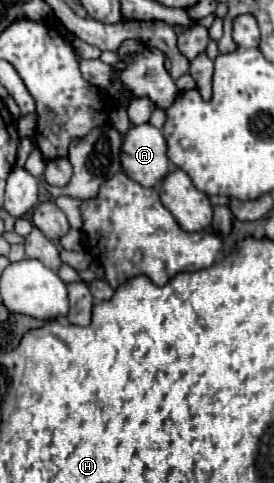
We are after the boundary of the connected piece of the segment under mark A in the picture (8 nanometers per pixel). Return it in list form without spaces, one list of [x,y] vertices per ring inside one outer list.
[[[151,124],[131,126],[121,146],[123,172],[145,188],[153,188],[169,174],[167,142]]]

